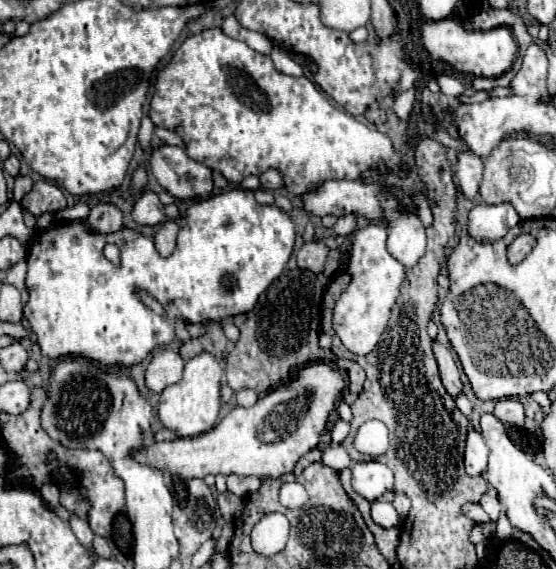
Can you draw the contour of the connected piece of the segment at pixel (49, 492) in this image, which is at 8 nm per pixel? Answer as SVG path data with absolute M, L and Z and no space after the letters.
M49 483L49 485L43 485L41 489L39 489L39 493L41 493L41 497L43 497L43 501L63 519L63 521L67 521L69 519L69 511L59 503L59 487L57 485L53 485L53 483Z

